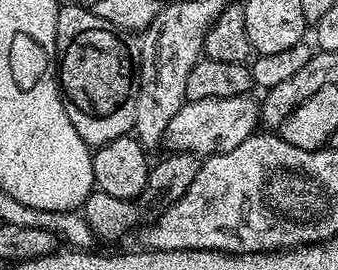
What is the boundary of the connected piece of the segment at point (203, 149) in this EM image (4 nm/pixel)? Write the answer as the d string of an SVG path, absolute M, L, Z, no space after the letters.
M244 95L242 97L210 97L209 99L197 99L192 101L188 99L173 115L172 122L163 136L166 148L176 153L193 153L200 159L206 159L213 153L224 153L233 151L233 147L241 147L245 139L249 139L260 128L261 118L259 115L260 102L254 101L254 96Z

